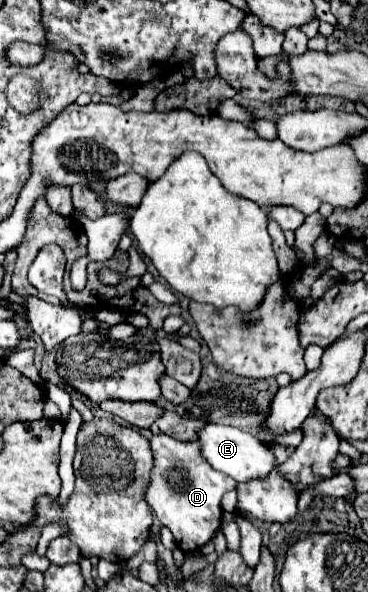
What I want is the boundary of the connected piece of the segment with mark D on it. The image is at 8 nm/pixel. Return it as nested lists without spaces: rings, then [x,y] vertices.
[[[154,435],[150,439],[154,453],[154,469],[150,477],[150,489],[146,501],[152,507],[154,515],[168,527],[182,551],[196,551],[206,545],[214,533],[220,529],[222,507],[220,499],[226,491],[236,487],[232,477],[212,469],[200,455],[198,443],[182,443],[168,435]]]

